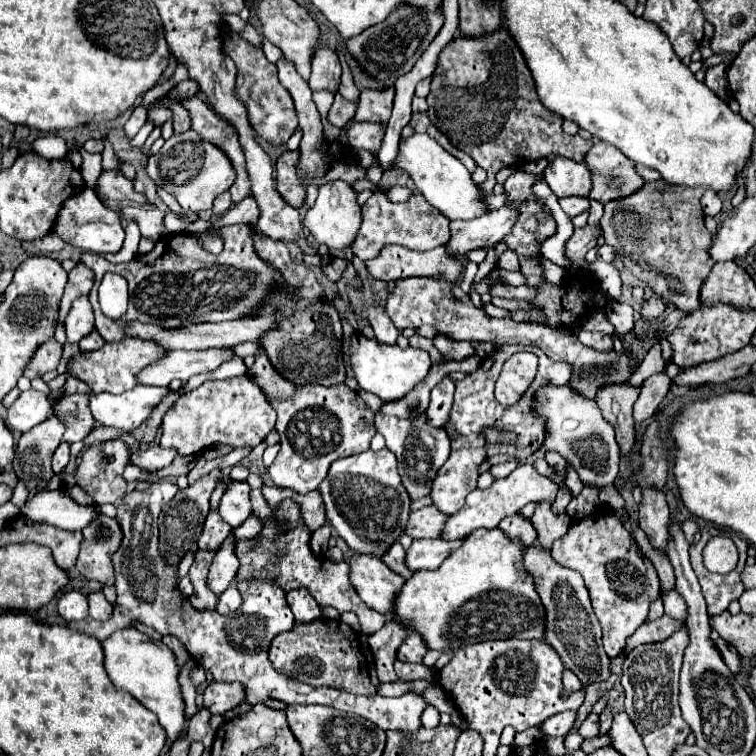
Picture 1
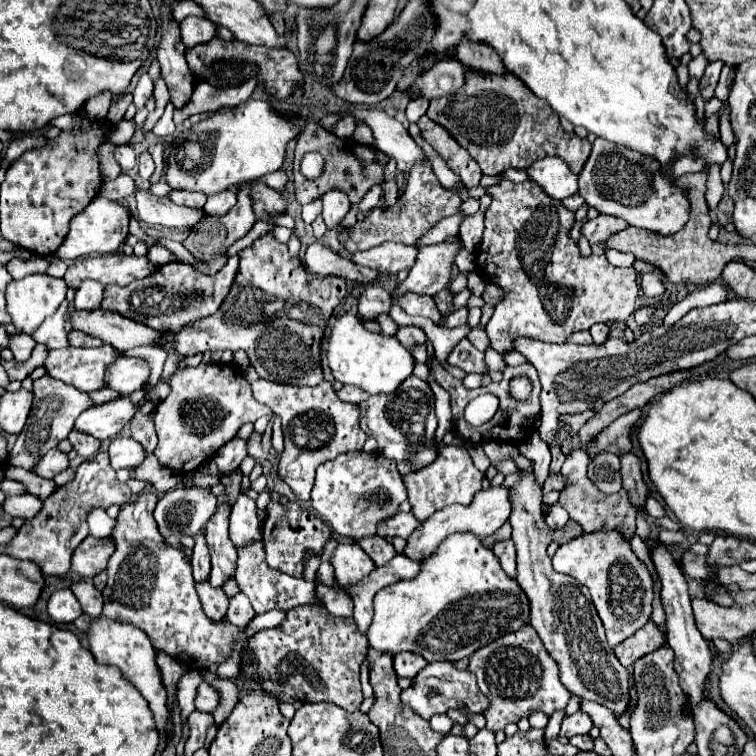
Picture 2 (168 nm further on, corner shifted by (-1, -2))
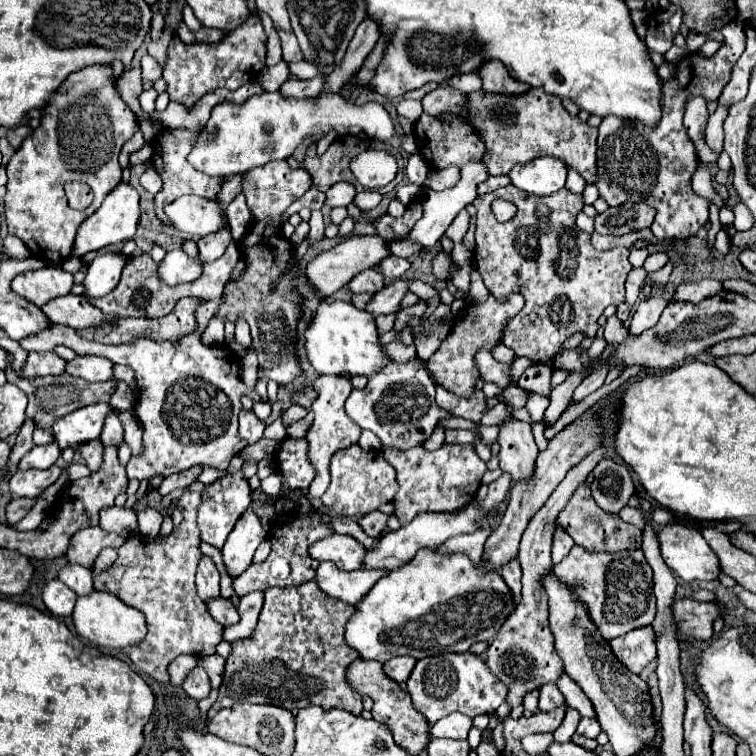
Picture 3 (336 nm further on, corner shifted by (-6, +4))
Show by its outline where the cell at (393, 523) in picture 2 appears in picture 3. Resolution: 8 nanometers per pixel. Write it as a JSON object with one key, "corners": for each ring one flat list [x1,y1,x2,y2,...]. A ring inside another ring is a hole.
{"corners":[[373,511,373,513,363,515,361,519,357,519,357,523,359,523,359,527,361,527,369,537,377,537,377,535,381,535,381,531,385,529,387,519,389,519,389,515,379,513,379,511]]}

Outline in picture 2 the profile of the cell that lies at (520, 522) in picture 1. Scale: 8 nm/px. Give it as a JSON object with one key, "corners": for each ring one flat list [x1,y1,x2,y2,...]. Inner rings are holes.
{"corners":[[500,539,492,545,492,551,500,559,502,569,510,577,516,577,516,547,514,547,514,541,512,539]]}

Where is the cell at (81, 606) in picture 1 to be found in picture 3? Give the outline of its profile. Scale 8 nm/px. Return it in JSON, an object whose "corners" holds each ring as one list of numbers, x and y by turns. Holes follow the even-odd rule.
{"corners":[[59,579,47,581,41,597,43,597,45,607,57,617,71,615,73,607,75,607,75,601,77,601,77,595,73,591,69,591,69,587,65,587,65,583,61,583]]}

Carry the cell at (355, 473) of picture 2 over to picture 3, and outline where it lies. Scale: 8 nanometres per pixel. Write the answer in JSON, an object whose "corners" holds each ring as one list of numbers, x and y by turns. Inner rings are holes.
{"corners":[[351,445,345,451,339,451,331,461,331,485,323,493,321,503,329,513,359,517,375,511,379,505,389,503,397,493,397,481,393,467,381,457,381,451,363,451,359,445]]}

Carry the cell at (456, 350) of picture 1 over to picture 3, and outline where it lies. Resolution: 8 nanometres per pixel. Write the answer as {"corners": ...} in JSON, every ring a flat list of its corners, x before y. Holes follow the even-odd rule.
{"corners":[[485,349,479,351,475,359,477,359,477,365,481,369,481,379,485,383,495,383,499,389,507,389,513,385,513,379,509,375,509,367,503,363,497,363,489,351,485,351]]}

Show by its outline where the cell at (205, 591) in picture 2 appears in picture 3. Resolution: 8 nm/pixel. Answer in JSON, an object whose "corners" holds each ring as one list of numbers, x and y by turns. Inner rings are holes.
{"corners":[[223,597,209,599,207,601,207,607,209,607,209,613,213,615,213,619,217,619,223,627,229,627,233,623,239,623,237,607,229,599,223,599]]}

